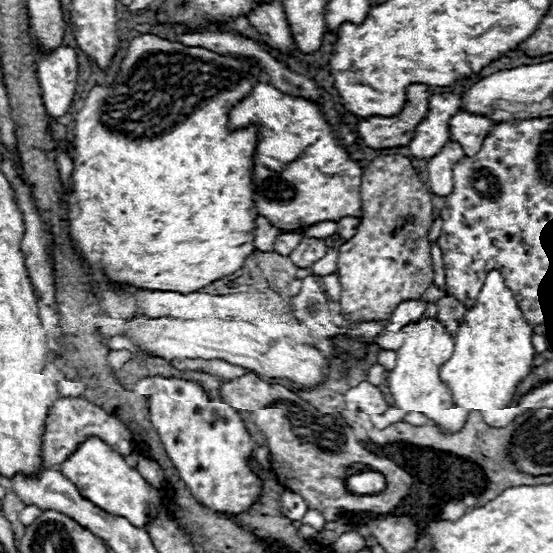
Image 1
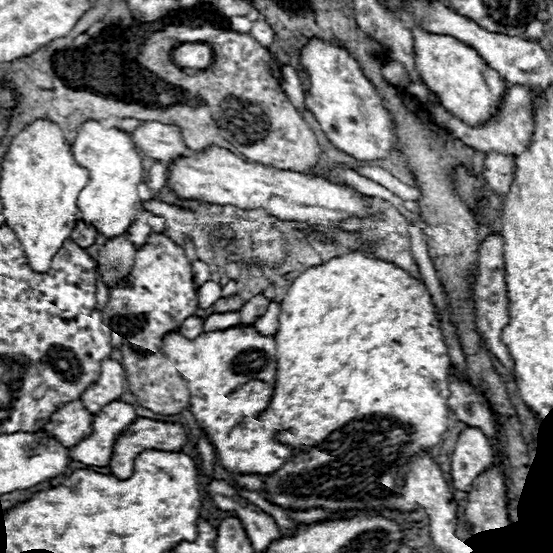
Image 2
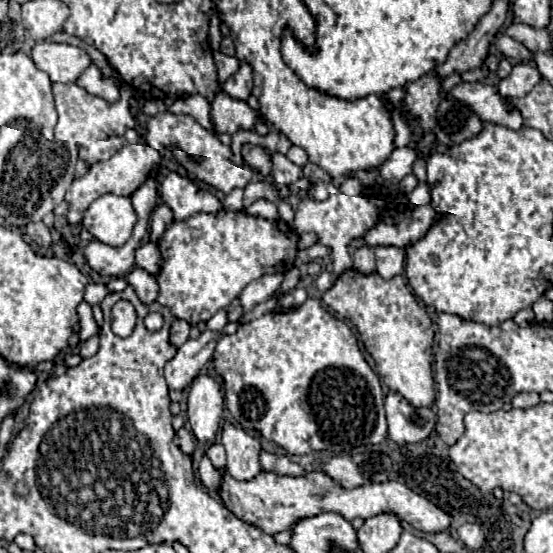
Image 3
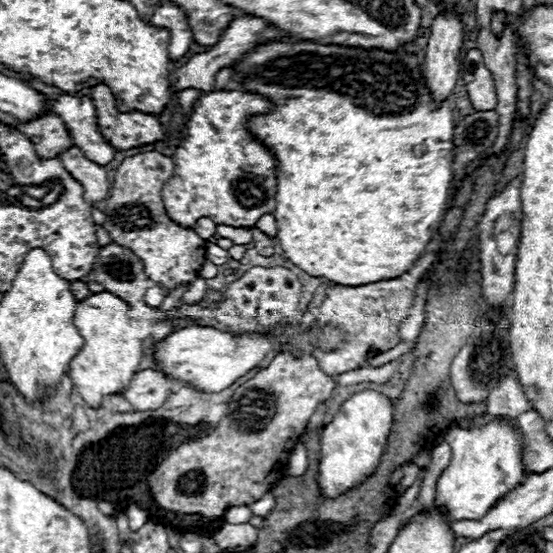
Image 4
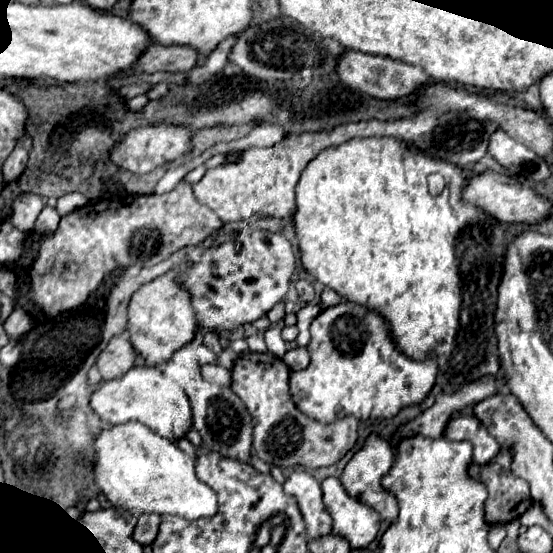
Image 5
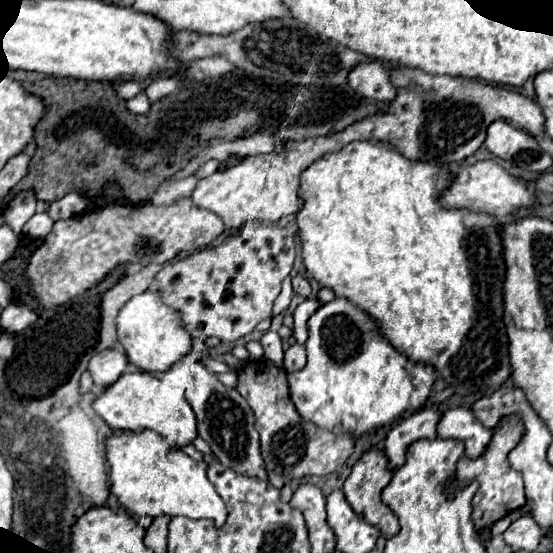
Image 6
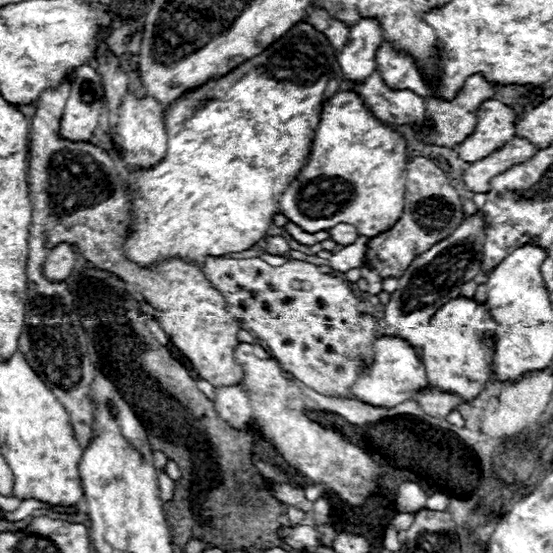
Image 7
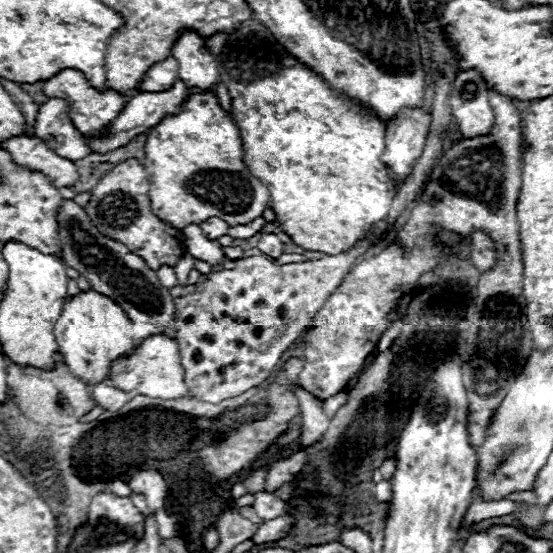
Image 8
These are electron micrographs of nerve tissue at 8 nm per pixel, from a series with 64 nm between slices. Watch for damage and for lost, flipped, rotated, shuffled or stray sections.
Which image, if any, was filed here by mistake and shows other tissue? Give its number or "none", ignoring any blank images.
3

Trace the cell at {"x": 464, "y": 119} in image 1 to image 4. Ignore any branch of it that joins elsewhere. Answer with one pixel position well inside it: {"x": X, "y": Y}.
{"x": 49, "y": 136}

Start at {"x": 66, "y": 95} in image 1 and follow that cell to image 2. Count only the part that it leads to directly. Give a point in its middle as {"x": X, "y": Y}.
{"x": 472, "y": 455}

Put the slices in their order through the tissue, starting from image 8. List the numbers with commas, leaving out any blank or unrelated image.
8, 7, 6, 5, 4, 2, 1

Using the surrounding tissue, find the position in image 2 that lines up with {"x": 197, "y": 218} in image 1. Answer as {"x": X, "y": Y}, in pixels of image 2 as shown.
{"x": 341, "y": 333}

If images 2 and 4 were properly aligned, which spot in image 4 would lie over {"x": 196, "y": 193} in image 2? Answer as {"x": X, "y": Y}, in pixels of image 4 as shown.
{"x": 203, "y": 338}

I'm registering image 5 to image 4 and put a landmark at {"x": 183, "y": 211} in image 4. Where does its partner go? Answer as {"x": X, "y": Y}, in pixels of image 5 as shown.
{"x": 309, "y": 388}

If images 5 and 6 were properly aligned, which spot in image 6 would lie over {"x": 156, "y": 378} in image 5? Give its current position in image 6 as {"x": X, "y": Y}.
{"x": 154, "y": 379}

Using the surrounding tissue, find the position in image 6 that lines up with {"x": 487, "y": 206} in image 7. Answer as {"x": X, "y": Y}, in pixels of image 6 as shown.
{"x": 276, "y": 503}

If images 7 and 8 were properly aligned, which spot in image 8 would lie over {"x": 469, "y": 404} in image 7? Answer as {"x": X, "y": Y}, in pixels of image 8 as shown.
{"x": 87, "y": 397}

